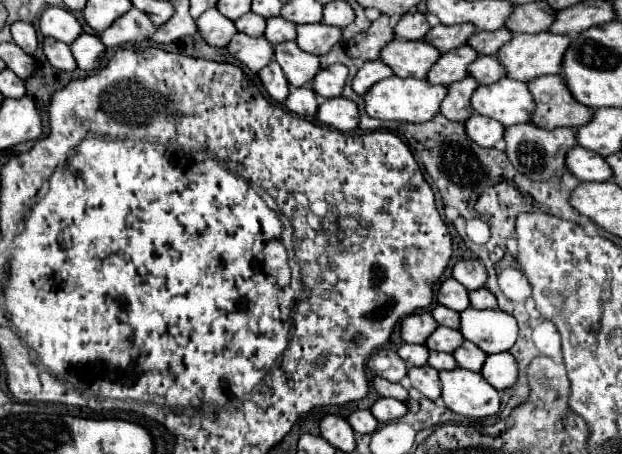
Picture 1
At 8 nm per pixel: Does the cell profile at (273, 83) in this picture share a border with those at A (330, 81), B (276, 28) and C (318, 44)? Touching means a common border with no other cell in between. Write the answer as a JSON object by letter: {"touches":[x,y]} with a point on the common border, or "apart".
{"A":"apart","B":"apart","C":"apart"}

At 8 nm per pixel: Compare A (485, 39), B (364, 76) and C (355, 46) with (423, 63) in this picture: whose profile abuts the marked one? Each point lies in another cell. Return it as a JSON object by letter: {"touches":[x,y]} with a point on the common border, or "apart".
{"A":"apart","B":{"touches":[386,65]},"C":{"touches":[384,46]}}

